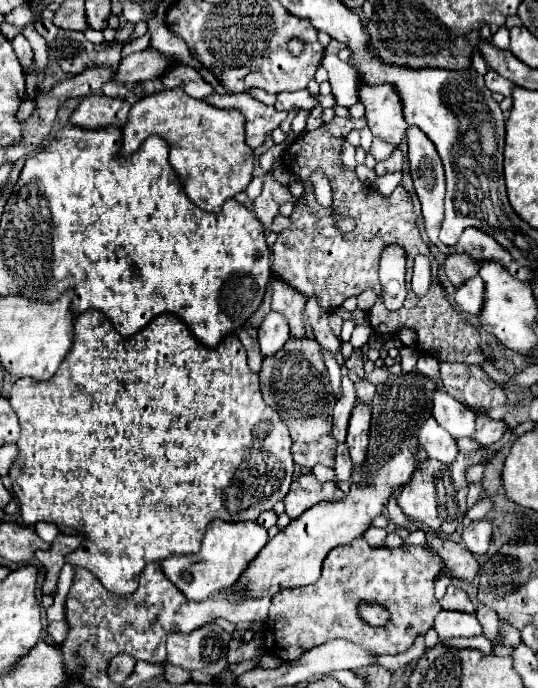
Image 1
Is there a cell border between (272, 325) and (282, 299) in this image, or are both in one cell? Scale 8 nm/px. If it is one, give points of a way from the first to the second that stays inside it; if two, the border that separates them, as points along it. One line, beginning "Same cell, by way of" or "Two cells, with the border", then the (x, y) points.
Two cells, with the border (272, 311), (279, 312), (279, 314), (283, 314), (283, 316), (285, 316), (288, 322), (290, 338)

